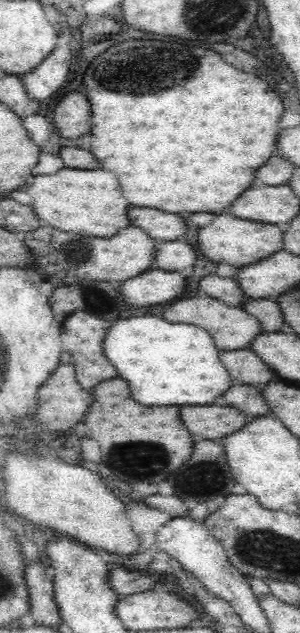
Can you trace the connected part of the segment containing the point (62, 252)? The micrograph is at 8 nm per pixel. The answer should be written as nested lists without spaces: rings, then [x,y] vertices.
[[[46,223],[38,229],[19,234],[24,246],[30,250],[35,270],[31,280],[34,283],[65,286],[85,281],[107,281],[121,283],[151,269],[154,257],[154,241],[144,229],[128,226],[118,229],[114,237],[94,237],[76,232],[64,232]]]

